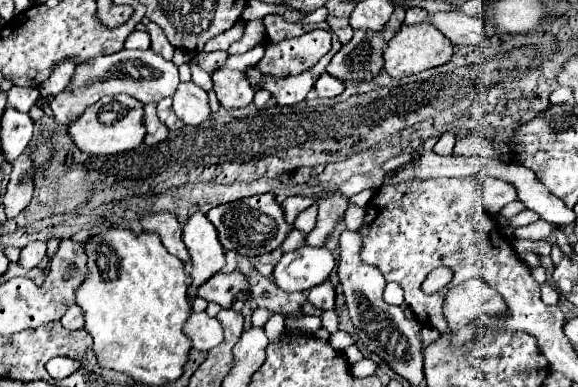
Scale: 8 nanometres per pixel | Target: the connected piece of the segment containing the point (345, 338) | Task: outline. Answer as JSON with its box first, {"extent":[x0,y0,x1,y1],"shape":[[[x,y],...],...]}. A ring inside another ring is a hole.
{"extent":[330,332,354,352],"shape":[[[334,332],[334,334],[330,336],[330,344],[332,344],[332,348],[338,350],[338,352],[344,352],[352,342],[354,342],[354,340],[352,340],[350,334],[346,334],[346,332]]]}

